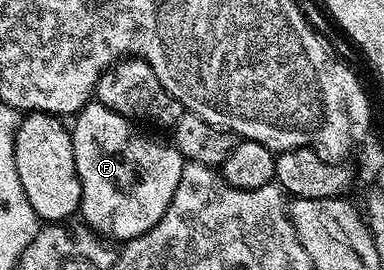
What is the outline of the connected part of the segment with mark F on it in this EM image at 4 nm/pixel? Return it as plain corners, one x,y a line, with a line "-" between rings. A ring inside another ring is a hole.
91,102
77,113
72,124
74,137
74,170
77,179
82,181
82,206
85,227
91,228
99,236
110,242
125,242
142,236
168,210
172,202
172,194
176,194
176,186
180,182
184,163
173,143
161,144
158,140
149,140
131,121
125,120
120,114
108,110
97,102

